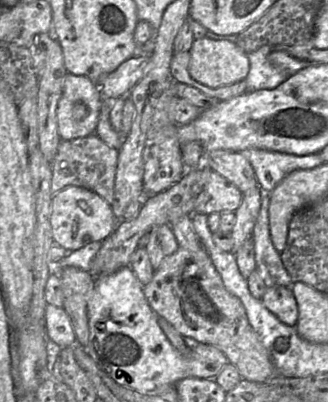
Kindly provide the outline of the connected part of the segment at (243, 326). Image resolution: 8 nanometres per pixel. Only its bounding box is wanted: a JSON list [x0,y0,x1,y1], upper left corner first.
[144,247,278,382]

